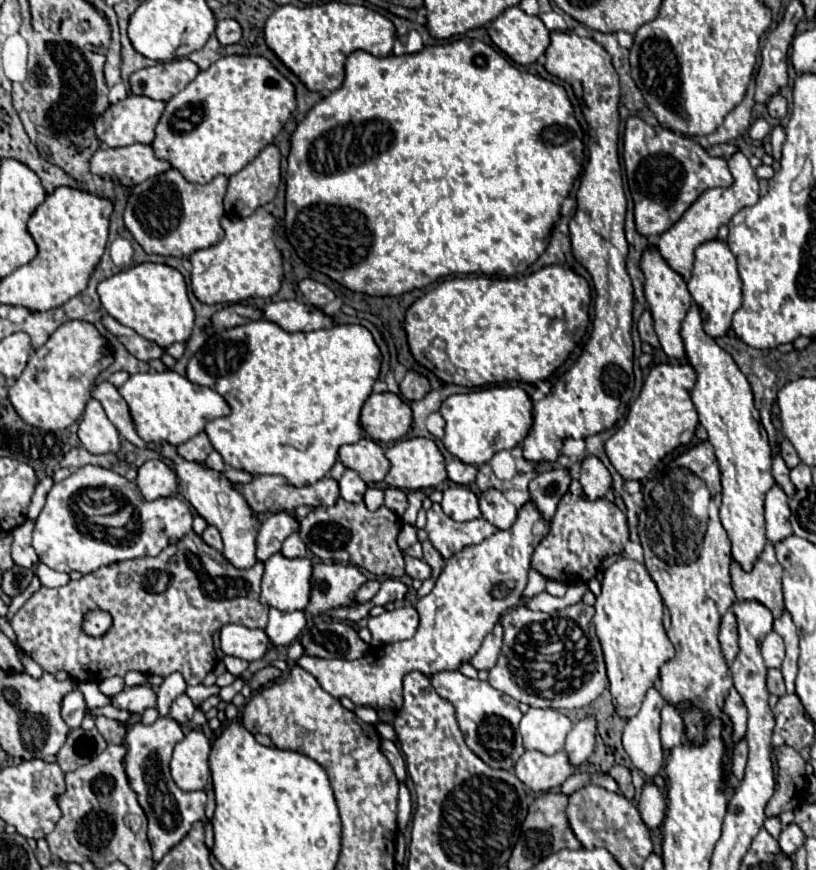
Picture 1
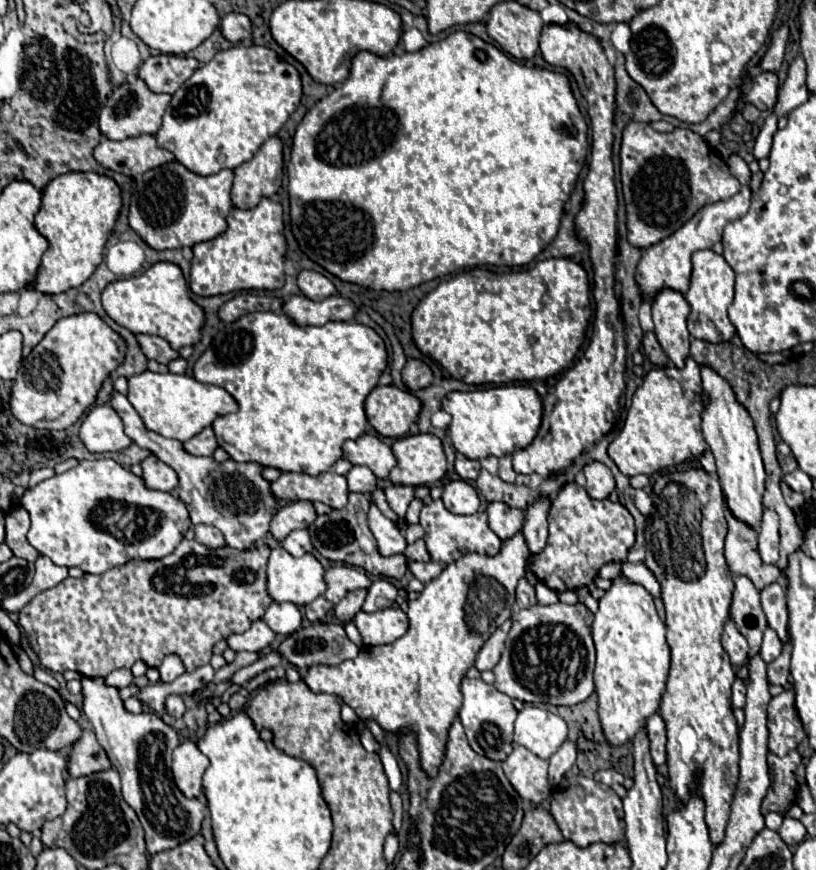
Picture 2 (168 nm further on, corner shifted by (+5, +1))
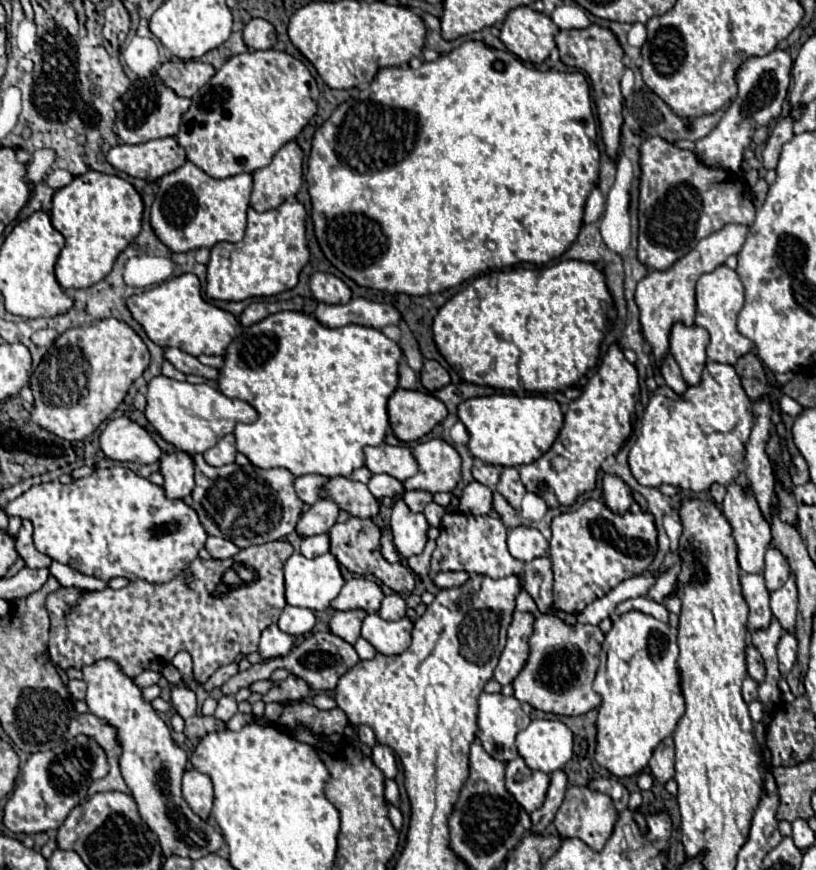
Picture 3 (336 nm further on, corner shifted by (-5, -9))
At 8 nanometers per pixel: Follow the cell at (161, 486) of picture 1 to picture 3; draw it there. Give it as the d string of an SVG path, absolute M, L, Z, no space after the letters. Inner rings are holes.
M186 452L164 454L160 458L160 474L164 476L166 498L186 498L194 488L194 464Z

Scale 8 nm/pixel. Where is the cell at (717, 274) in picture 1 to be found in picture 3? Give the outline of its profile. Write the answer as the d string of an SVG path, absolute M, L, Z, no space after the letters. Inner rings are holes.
M722 264L712 272L700 276L696 284L696 324L706 328L710 334L710 344L706 348L710 360L734 364L740 356L750 352L752 342L736 328L736 316L742 310L742 306L744 306L744 288L734 270Z

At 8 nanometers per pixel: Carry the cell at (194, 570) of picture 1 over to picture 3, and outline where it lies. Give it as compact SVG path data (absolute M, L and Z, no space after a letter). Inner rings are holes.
M276 540L262 546L244 548L234 558L226 560L196 558L182 574L164 584L132 580L120 590L106 588L100 592L90 592L84 588L58 588L46 598L46 610L50 616L48 652L52 664L66 672L68 668L82 670L82 666L92 666L102 658L110 658L118 662L120 670L128 678L134 678L142 674L152 660L168 664L176 652L186 650L194 662L194 678L198 682L206 682L220 666L234 662L236 656L256 652L262 630L278 622L278 616L286 606L282 566L290 554L292 546L284 540Z

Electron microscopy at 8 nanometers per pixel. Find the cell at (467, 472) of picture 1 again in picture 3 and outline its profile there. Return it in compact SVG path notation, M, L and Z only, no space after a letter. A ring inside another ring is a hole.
M476 460L474 468L472 468L472 476L474 476L474 480L482 482L488 488L496 488L496 482L500 478L500 470L496 466L488 466L488 464L482 464Z

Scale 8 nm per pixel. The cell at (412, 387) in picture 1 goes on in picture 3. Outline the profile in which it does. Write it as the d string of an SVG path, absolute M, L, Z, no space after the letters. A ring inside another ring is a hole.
M424 360L424 368L422 368L422 374L420 374L420 380L422 380L422 386L428 392L436 392L442 386L450 384L450 374L436 360Z

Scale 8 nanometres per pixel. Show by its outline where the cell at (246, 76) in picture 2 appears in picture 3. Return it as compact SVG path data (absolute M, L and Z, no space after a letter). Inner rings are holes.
M252 50L232 56L208 82L192 96L192 104L182 116L176 134L178 144L186 150L186 158L212 178L230 178L242 172L254 172L270 164L274 154L290 140L316 114L318 86L310 70L296 58L278 50Z

